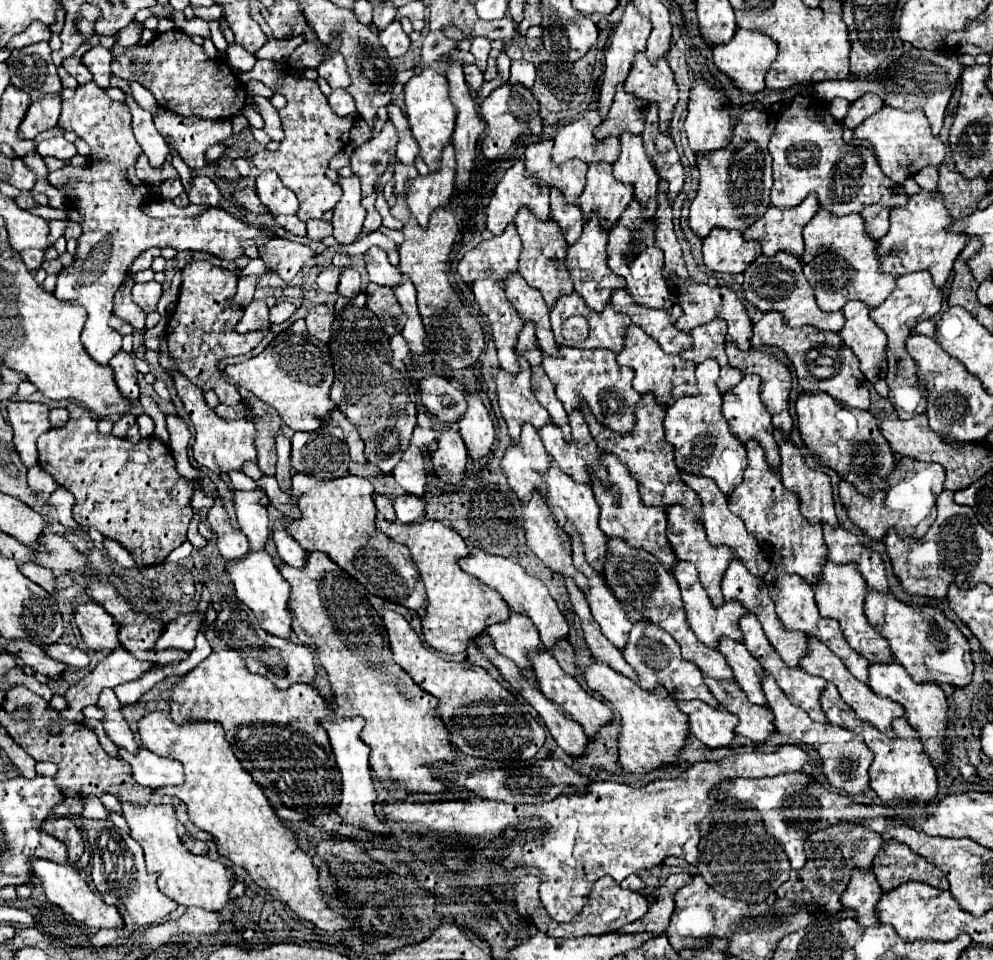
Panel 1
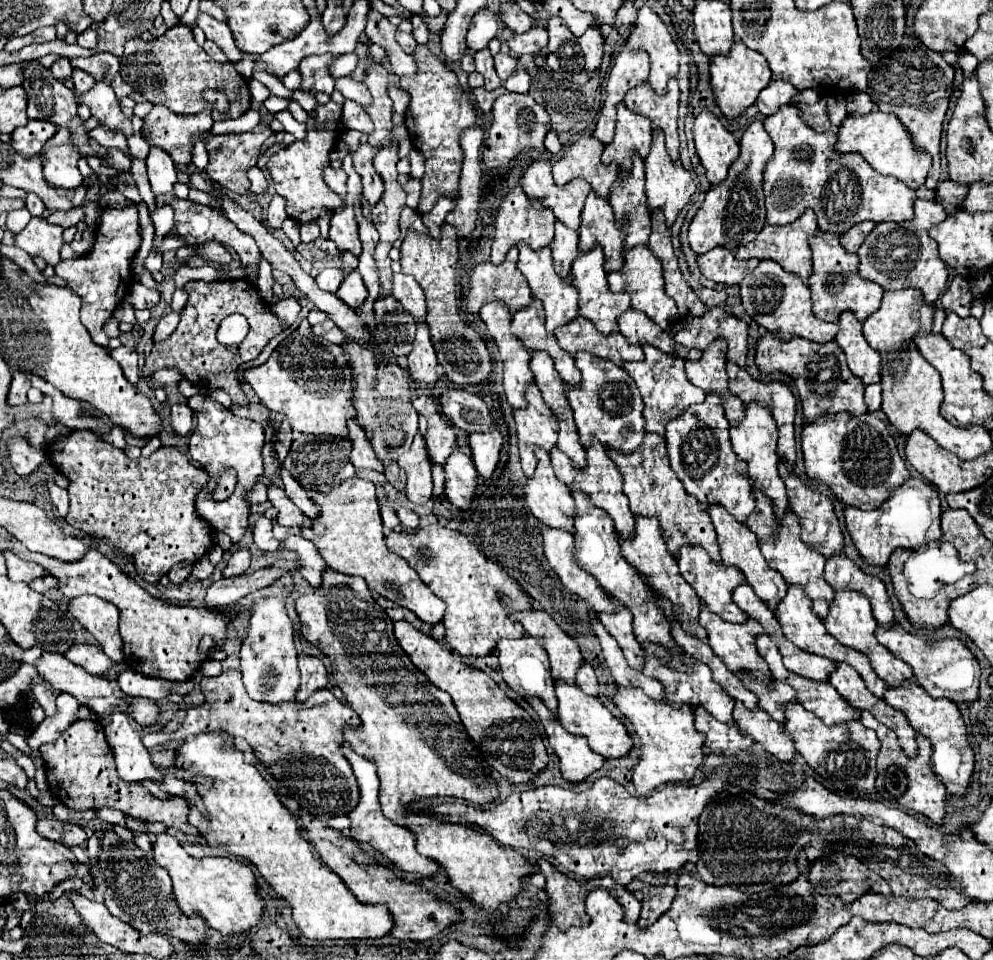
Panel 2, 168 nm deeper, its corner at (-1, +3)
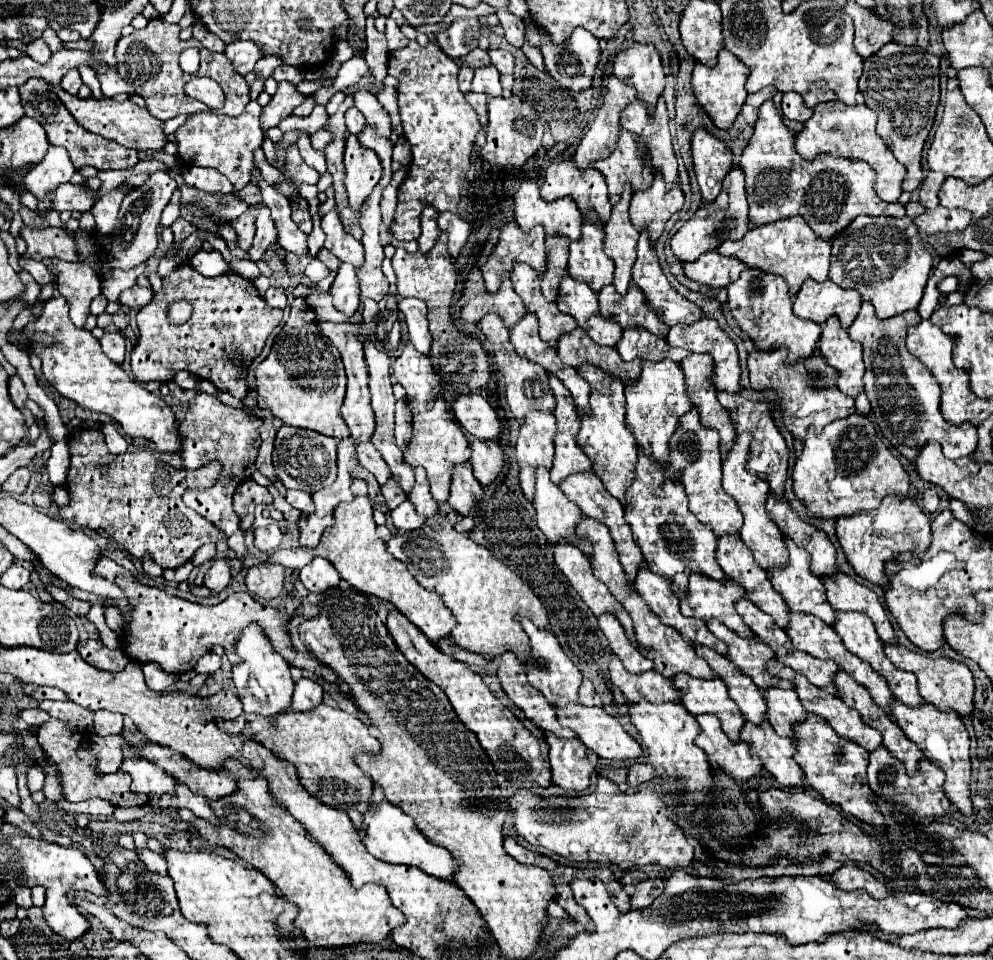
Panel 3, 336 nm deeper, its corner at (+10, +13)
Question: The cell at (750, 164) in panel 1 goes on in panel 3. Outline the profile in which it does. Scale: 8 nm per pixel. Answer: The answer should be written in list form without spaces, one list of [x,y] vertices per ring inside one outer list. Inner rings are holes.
[[[732,168],[730,174],[724,178],[724,186],[718,198],[712,204],[702,204],[696,210],[696,214],[670,240],[670,250],[682,264],[686,264],[694,262],[704,252],[716,250],[724,240],[740,240],[746,232],[748,232],[748,202],[744,190],[744,174],[740,168]]]

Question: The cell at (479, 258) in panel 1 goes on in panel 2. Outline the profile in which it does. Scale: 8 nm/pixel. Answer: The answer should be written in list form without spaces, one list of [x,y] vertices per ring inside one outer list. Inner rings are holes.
[[[511,246],[509,254],[505,256],[505,260],[501,264],[493,264],[489,258],[471,266],[471,278],[469,278],[469,296],[467,296],[467,310],[469,312],[479,312],[479,308],[485,304],[485,302],[503,302],[505,306],[509,306],[511,312],[515,312],[517,308],[523,308],[531,302],[531,290],[529,290],[529,284],[525,282],[523,274],[519,272],[517,268],[517,256],[519,256],[519,250],[517,246]]]

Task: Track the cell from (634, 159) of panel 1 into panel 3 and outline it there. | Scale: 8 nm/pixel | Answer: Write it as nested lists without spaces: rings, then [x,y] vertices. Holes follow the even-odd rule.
[[[630,184],[624,186],[624,192],[618,200],[618,204],[612,208],[612,218],[604,226],[606,232],[606,254],[614,260],[614,288],[620,296],[624,296],[630,288],[632,278],[632,264],[636,260],[636,242],[638,242],[638,230],[632,226],[628,216],[628,206],[632,200]]]

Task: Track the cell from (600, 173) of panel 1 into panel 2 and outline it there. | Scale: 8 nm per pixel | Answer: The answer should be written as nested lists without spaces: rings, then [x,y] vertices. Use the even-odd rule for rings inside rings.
[[[593,190],[587,196],[585,208],[581,212],[581,228],[579,228],[579,234],[581,234],[581,238],[579,238],[581,250],[589,250],[595,244],[599,244],[605,250],[605,270],[607,272],[621,268],[623,254],[625,254],[625,248],[623,248],[623,242],[625,242],[625,226],[617,224],[617,220],[613,218],[613,210],[609,206],[609,200],[593,194]]]

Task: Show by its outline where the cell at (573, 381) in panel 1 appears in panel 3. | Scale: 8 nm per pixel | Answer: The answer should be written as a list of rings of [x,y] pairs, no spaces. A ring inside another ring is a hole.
[[[582,364],[578,368],[578,372],[592,386],[592,394],[590,394],[592,414],[586,416],[580,412],[582,426],[578,432],[578,446],[594,464],[592,468],[594,468],[596,476],[604,482],[604,488],[622,502],[622,500],[626,500],[626,488],[634,482],[634,464],[638,460],[636,440],[634,440],[634,436],[630,436],[626,422],[624,422],[624,414],[626,414],[624,386],[622,386],[622,382],[618,382],[618,378],[610,378],[610,376],[606,376],[606,372],[602,372],[590,364]]]

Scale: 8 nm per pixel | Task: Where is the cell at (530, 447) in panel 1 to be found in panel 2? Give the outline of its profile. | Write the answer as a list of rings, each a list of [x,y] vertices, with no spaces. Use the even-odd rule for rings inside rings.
[[[537,450],[537,460],[533,478],[527,478],[523,486],[523,498],[529,504],[531,514],[545,526],[561,528],[573,534],[575,502],[571,490],[553,474],[553,466],[545,450]]]

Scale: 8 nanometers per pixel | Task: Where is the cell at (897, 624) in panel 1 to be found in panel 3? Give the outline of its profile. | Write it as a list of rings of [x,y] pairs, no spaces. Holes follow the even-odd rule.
[[[900,644],[884,646],[884,652],[898,670],[916,674],[920,696],[928,704],[934,704],[938,710],[944,710],[944,712],[952,710],[962,718],[972,714],[972,710],[974,710],[974,680],[972,680],[972,672],[968,670],[966,664],[960,664],[960,662],[954,662],[948,658],[930,658],[928,654],[916,654]]]

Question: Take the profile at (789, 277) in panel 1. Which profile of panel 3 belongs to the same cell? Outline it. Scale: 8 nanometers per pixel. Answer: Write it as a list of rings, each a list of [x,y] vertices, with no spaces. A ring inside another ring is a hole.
[[[744,268],[740,278],[728,288],[728,308],[742,332],[754,342],[758,350],[774,350],[784,346],[788,348],[786,362],[792,364],[814,354],[820,338],[820,324],[794,316],[786,280],[782,280],[780,276],[764,274],[760,270],[756,272],[754,268]]]

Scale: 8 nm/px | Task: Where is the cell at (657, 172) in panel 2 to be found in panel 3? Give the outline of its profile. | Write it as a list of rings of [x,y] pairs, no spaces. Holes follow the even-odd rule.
[[[660,174],[644,192],[634,192],[630,220],[638,232],[648,230],[652,244],[660,238],[666,222],[684,206],[684,194],[678,186],[668,186]]]

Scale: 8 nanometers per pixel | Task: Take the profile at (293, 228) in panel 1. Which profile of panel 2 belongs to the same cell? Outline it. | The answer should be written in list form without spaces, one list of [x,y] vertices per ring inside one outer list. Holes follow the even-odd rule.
[[[315,222],[301,224],[301,242],[313,242],[319,236],[319,226]]]

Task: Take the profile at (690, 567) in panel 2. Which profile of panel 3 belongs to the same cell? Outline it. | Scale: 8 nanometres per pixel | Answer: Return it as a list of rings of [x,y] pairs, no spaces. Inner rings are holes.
[[[692,574],[686,600],[680,600],[680,608],[684,616],[690,616],[692,612],[692,616],[698,620],[718,620],[726,624],[730,630],[738,632],[738,636],[754,636],[734,608],[734,604],[744,596],[744,588],[740,588],[734,580],[718,582],[702,574]]]

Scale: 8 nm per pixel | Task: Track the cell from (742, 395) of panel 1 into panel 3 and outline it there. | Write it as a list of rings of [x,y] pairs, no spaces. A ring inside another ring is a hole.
[[[740,434],[726,458],[726,462],[722,464],[722,488],[736,500],[740,512],[744,514],[744,526],[740,530],[740,540],[746,544],[746,548],[752,552],[756,564],[762,570],[770,570],[770,568],[778,568],[776,564],[784,564],[786,566],[786,544],[782,540],[782,534],[778,532],[776,524],[768,518],[766,514],[766,496],[768,496],[768,484],[766,480],[760,480],[756,474],[746,472],[746,460],[748,460],[748,448],[750,448],[750,434]]]

